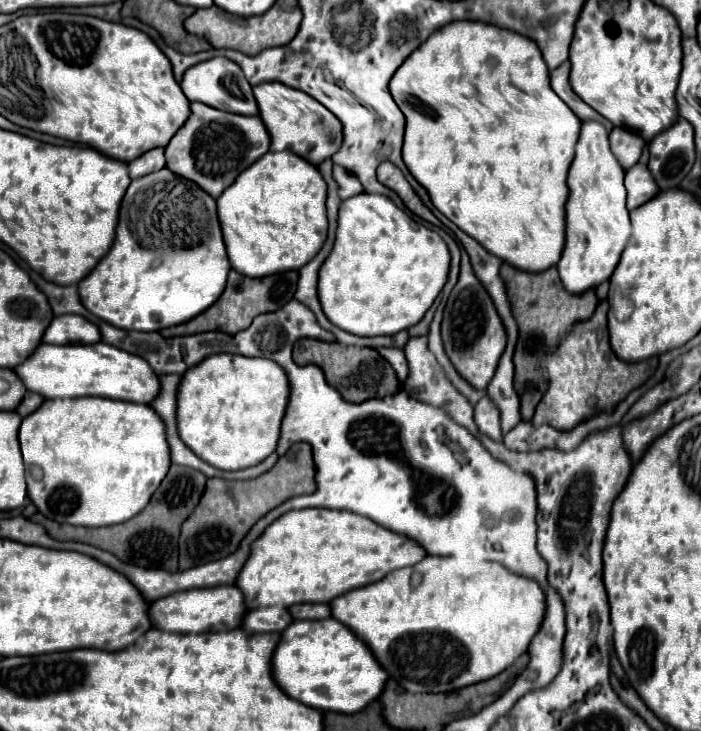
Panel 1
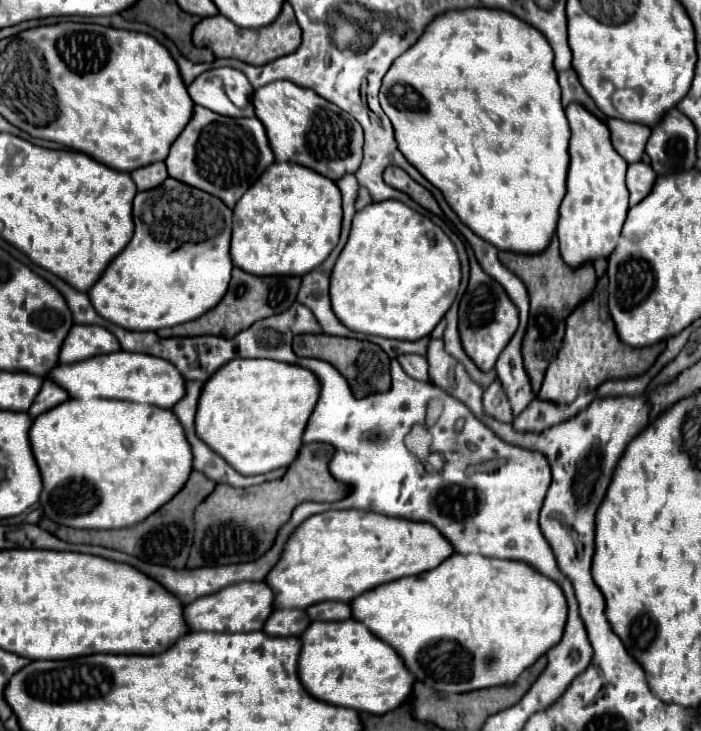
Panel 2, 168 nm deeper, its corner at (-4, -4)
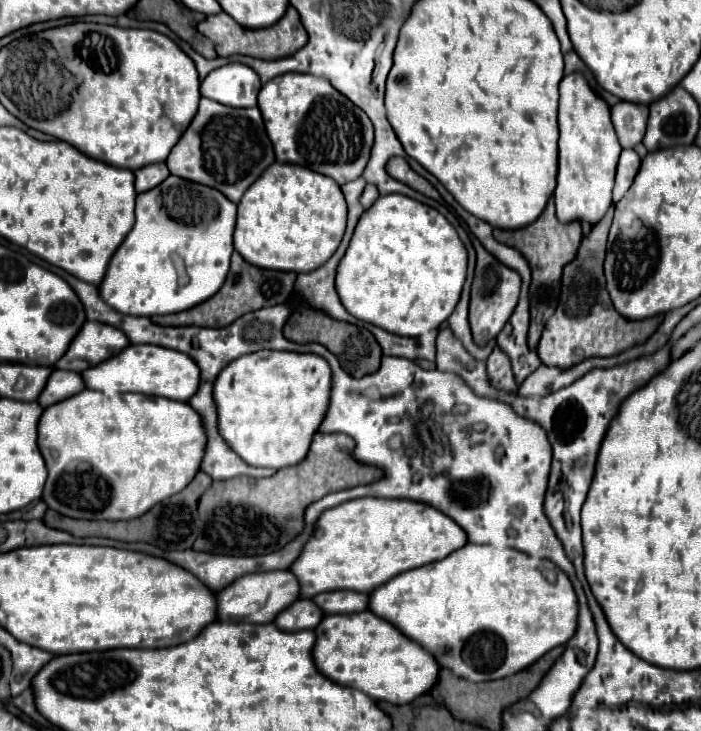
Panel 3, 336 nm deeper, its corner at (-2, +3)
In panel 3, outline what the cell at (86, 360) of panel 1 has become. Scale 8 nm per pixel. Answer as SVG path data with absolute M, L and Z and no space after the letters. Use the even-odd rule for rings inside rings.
M129 345L119 355L85 369L81 373L85 387L95 391L121 391L121 393L143 393L157 395L175 401L189 401L199 385L199 367L175 349L165 349L159 345Z

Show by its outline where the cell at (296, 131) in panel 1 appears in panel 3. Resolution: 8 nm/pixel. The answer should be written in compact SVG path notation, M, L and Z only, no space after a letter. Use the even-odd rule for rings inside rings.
M303 73L279 75L261 87L257 105L277 161L309 167L335 179L339 185L361 177L373 147L373 125L357 105L333 89L323 77Z

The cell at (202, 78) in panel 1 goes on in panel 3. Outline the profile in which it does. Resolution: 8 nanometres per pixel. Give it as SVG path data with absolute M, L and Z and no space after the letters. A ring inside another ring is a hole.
M243 63L217 67L201 81L201 97L229 107L255 107L259 89L259 75Z

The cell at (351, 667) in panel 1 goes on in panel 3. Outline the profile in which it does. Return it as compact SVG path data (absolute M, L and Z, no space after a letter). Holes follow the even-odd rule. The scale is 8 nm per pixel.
M371 611L325 615L313 631L317 637L313 645L315 667L321 675L341 687L357 689L371 699L391 705L405 705L429 691L437 681L439 665L435 665L433 657Z

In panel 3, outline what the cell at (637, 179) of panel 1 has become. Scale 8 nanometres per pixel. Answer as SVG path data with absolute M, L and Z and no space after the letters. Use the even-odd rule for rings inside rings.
M625 149L619 157L617 165L617 177L615 177L615 189L613 189L613 203L619 203L621 197L629 191L633 185L635 175L641 169L641 157L633 149Z

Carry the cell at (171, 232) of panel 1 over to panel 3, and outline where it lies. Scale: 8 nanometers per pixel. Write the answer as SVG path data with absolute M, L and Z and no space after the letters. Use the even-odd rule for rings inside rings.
M169 175L161 185L157 185L149 193L137 195L137 207L135 207L137 221L129 231L129 235L125 237L125 241L115 251L115 255L111 257L107 273L99 285L99 295L115 311L135 317L179 313L207 301L221 289L229 273L235 215L237 215L237 205L231 203L217 189Z

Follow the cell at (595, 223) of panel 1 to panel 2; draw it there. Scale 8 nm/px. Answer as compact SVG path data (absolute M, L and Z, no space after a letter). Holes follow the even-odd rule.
M569 104L565 114L571 126L571 162L567 172L567 194L559 208L557 236L561 242L561 256L571 268L577 268L585 260L609 256L617 244L629 210L629 192L625 186L627 162L613 148L605 122L591 112L585 112L581 104Z

